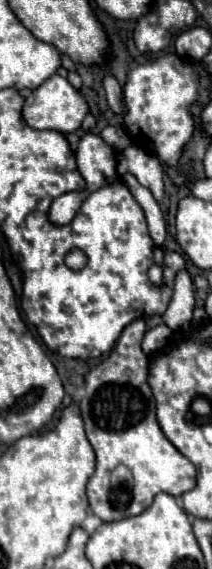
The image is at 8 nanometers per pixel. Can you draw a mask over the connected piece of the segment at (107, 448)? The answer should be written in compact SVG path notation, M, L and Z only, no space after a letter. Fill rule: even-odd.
M135 320L123 330L111 356L87 374L87 392L79 402L87 438L97 454L97 470L87 484L89 508L103 522L117 522L145 512L159 492L181 496L195 488L195 466L167 440L157 422L155 398L147 382L149 358L141 350L145 332L145 320ZM121 464L131 470L133 480L113 488L111 474Z

